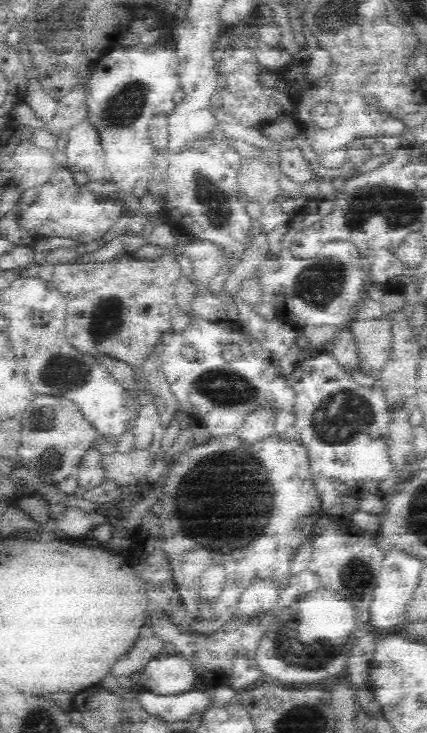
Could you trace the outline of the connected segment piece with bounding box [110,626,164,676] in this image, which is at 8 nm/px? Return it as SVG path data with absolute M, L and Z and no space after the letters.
M144 626L140 632L140 640L132 646L132 650L120 658L110 674L112 676L130 676L134 672L140 672L151 660L163 654L164 641L152 633L150 626Z

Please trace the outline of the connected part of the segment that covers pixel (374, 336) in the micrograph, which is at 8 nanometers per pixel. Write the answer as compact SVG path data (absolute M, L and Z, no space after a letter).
M386 318L374 320L351 320L350 333L358 344L360 360L374 372L382 370L389 360L392 333Z

